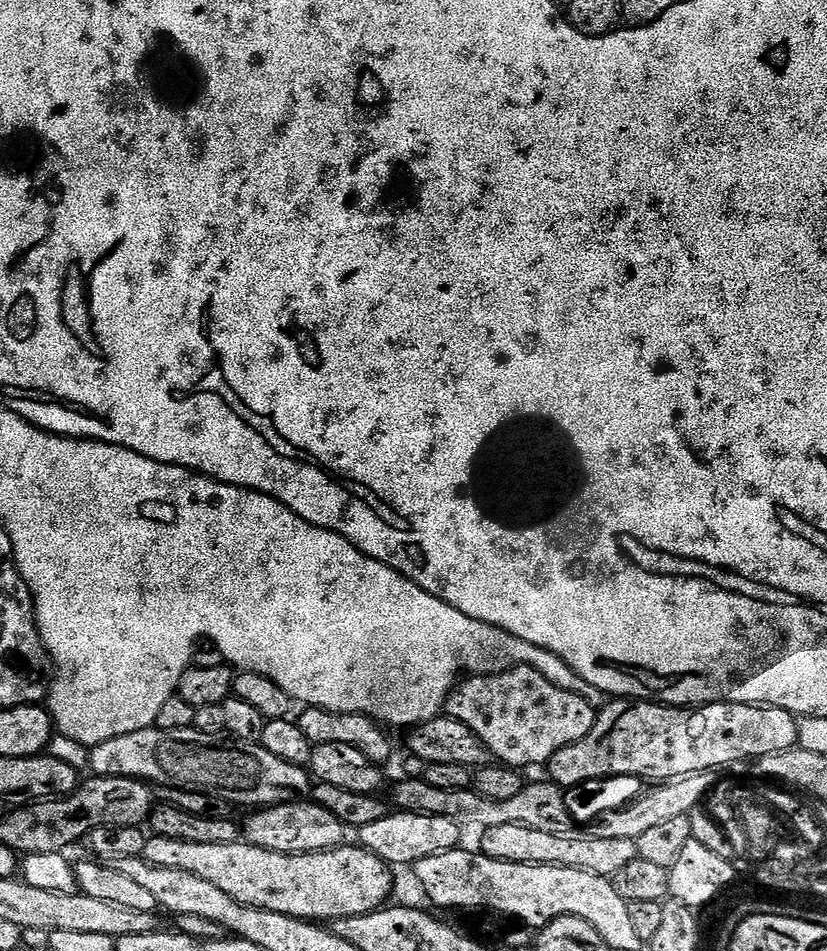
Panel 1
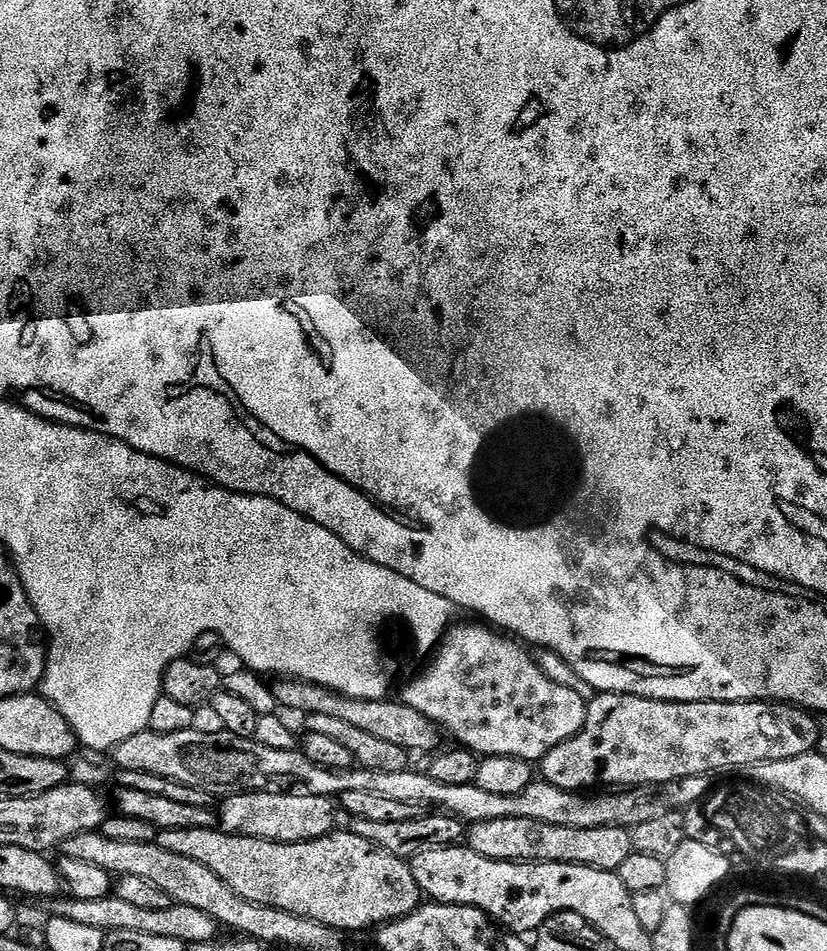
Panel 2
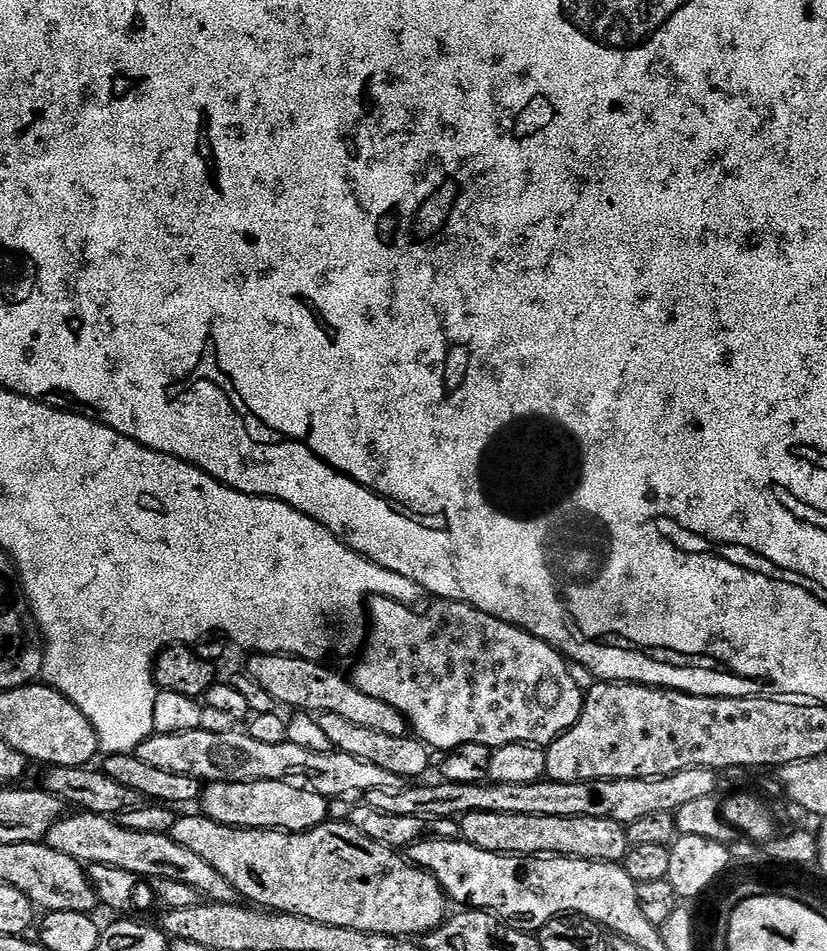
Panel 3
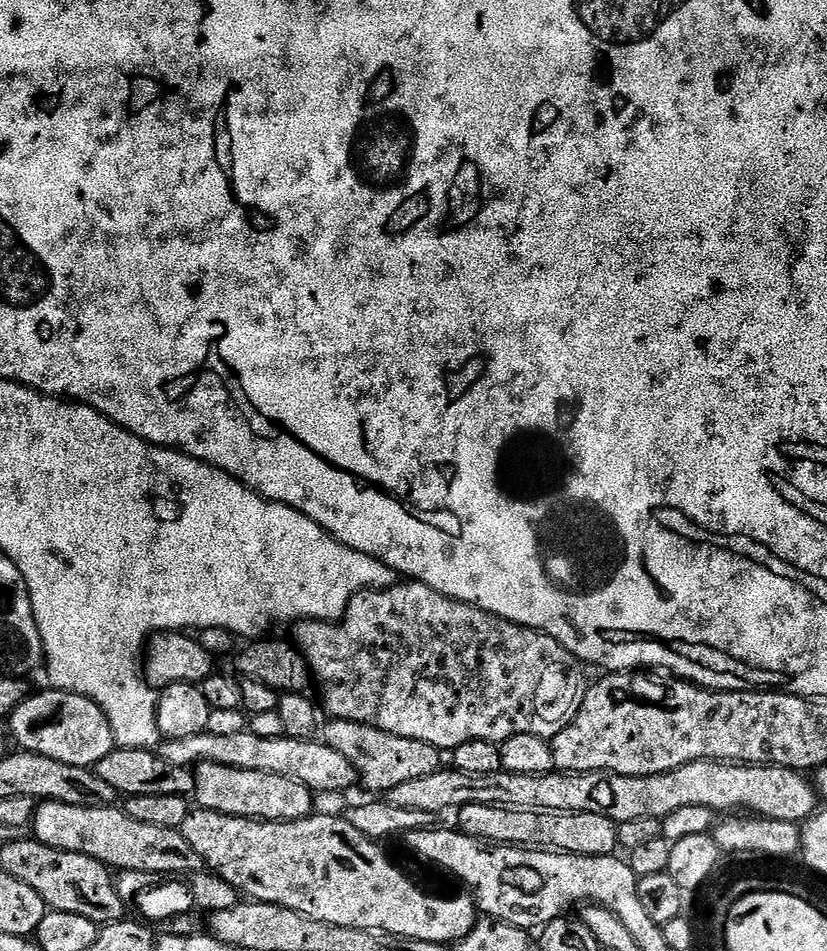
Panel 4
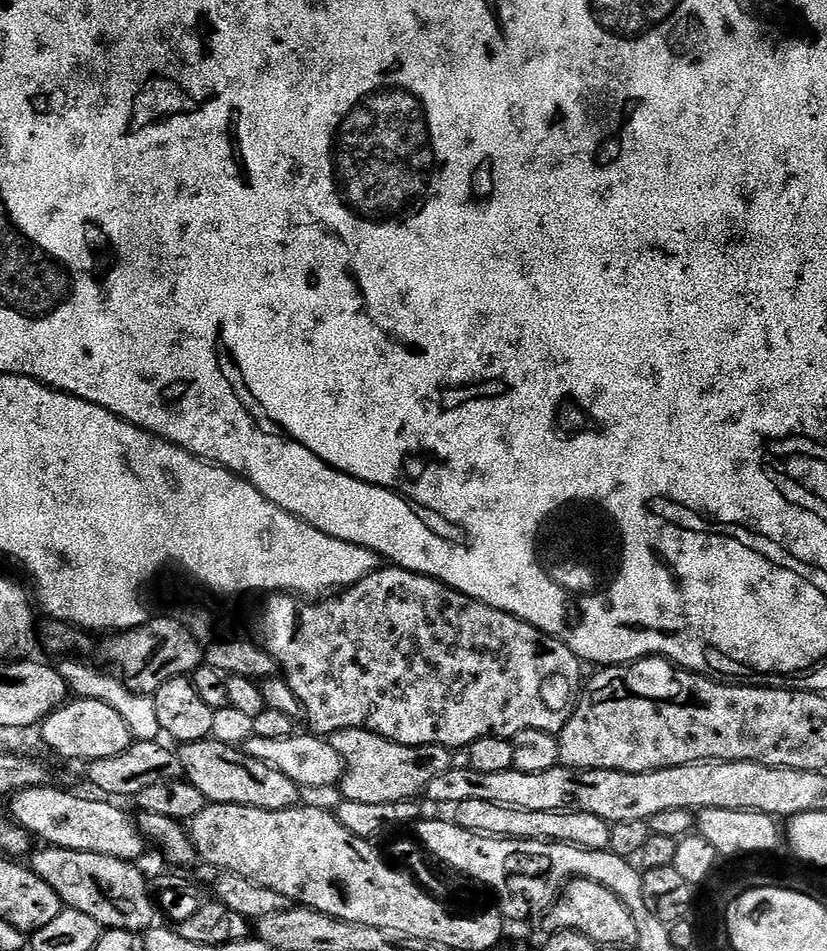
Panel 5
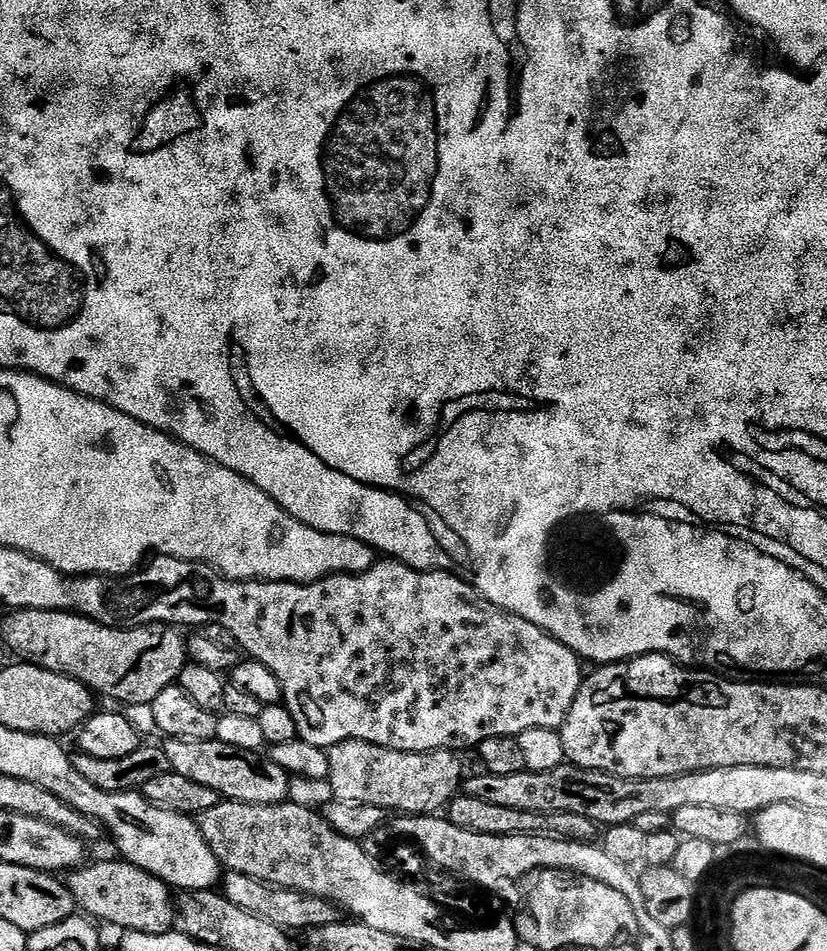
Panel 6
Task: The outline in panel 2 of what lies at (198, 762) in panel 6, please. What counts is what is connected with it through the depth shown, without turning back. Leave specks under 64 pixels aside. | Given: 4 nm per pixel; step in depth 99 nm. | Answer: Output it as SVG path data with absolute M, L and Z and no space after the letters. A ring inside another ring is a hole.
M243 792L227 797L218 808L219 831L242 838L258 838L279 844L301 844L329 836L337 827L338 804L331 796L287 796L269 792Z

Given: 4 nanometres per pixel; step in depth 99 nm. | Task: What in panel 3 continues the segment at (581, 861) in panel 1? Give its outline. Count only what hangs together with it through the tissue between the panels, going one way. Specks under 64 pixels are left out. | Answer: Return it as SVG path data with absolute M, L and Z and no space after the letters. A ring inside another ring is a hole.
M467 812L459 817L458 823L461 837L467 844L503 856L569 856L572 860L601 860L607 864L620 864L630 847L627 827L610 818Z

